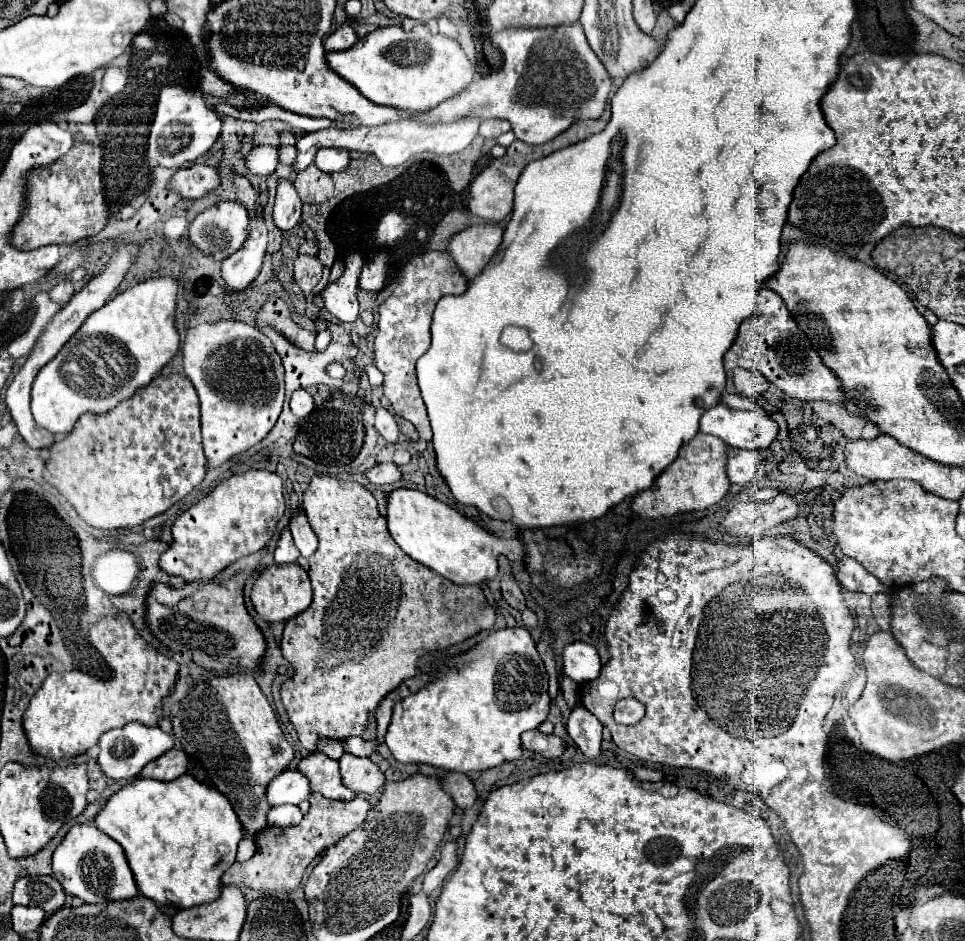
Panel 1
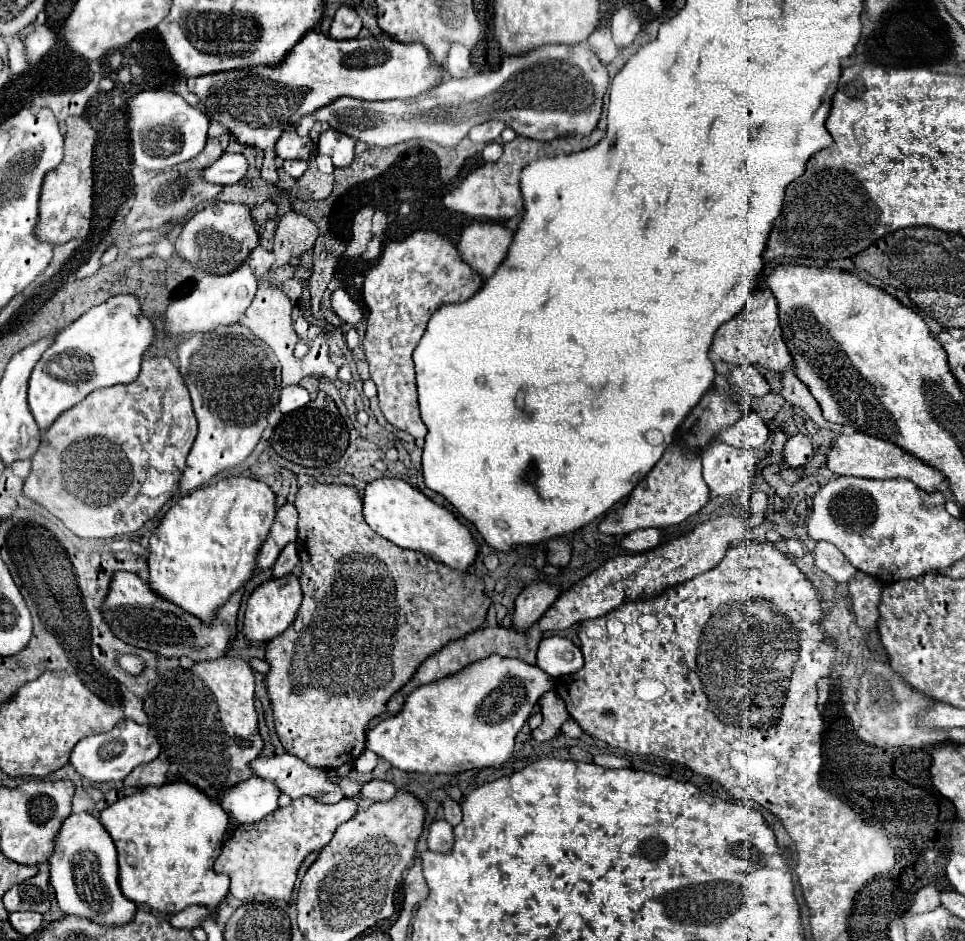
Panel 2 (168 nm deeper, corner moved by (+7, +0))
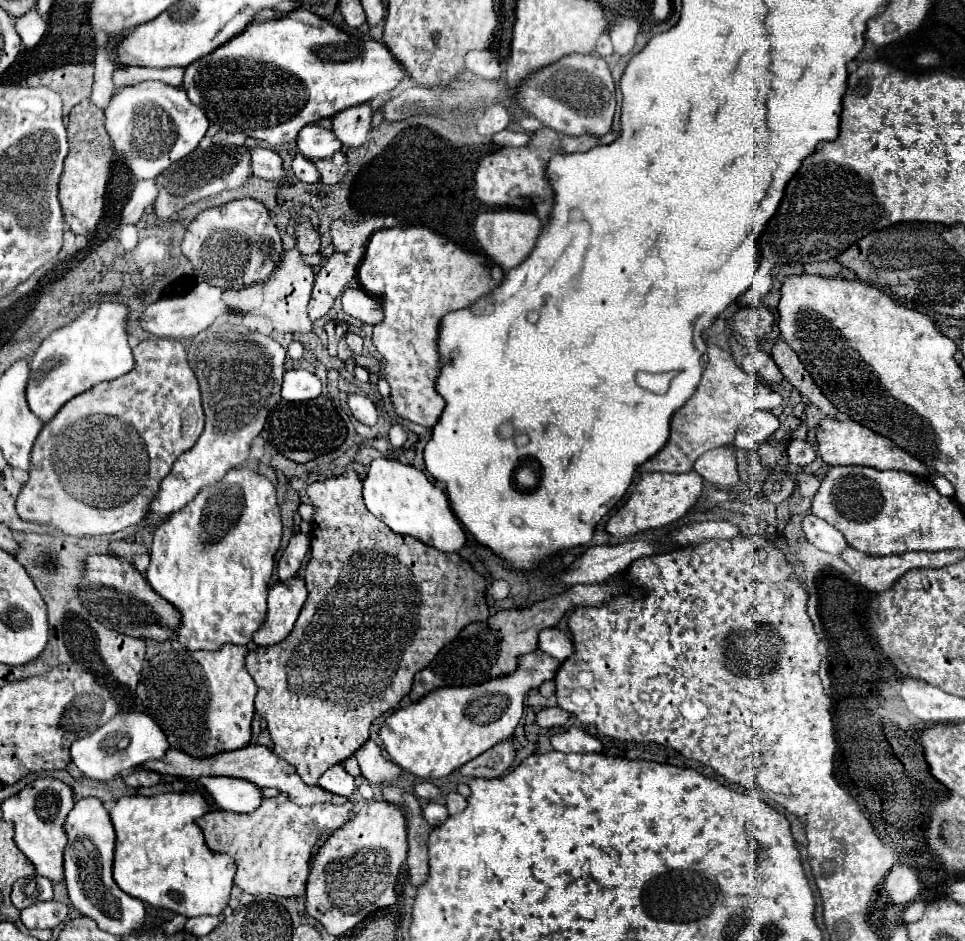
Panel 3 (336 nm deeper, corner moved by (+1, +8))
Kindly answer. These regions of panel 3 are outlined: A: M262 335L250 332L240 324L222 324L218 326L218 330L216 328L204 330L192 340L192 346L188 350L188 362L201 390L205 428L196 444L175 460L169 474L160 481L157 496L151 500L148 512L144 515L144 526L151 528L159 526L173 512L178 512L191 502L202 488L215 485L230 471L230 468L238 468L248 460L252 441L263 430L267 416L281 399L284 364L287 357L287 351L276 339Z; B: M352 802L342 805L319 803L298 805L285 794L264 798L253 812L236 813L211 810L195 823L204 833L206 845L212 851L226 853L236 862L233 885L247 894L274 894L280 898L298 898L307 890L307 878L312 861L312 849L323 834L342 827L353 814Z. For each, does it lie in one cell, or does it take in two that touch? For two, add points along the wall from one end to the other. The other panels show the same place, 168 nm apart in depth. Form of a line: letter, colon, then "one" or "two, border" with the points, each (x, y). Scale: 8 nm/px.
A: one
B: one

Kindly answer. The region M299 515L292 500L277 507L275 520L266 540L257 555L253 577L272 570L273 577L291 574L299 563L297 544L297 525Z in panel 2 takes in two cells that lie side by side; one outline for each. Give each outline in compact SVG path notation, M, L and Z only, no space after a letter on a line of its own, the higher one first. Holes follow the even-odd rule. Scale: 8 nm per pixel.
M288 500L283 506L277 507L270 533L258 552L253 577L268 572L269 568L272 569L280 551L289 543L295 542L298 520L299 515L292 500Z
M291 542L280 551L278 559L272 565L273 577L282 577L291 574L292 569L299 563L299 554L297 544Z

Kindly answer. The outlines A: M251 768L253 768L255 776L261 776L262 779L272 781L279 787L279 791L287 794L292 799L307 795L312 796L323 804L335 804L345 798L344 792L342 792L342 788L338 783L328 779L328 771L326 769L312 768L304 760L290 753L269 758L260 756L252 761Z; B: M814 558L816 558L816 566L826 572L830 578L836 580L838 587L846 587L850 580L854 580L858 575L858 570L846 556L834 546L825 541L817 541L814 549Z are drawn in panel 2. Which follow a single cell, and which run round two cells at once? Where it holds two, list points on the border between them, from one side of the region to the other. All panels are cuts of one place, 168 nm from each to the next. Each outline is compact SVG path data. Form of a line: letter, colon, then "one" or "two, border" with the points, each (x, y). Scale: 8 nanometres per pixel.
A: one
B: one

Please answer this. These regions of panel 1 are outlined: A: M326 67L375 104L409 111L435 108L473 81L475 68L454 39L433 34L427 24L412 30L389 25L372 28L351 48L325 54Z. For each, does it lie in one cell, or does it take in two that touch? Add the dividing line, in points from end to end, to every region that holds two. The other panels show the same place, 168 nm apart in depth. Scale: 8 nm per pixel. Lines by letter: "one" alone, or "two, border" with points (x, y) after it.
A: one

